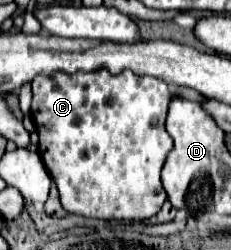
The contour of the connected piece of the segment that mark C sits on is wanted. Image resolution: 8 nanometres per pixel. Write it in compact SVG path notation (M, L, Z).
M95 69L89 73L73 73L67 75L63 71L57 71L55 75L37 75L31 83L33 87L33 101L31 101L31 117L35 121L37 133L39 133L39 155L51 173L59 195L61 195L61 205L67 213L73 215L83 215L83 217L95 217L95 219L125 219L125 221L145 221L151 219L167 199L163 187L161 187L161 167L173 149L173 139L165 129L165 117L169 111L169 103L173 99L173 93L169 91L167 83L161 79L155 79L151 75L135 75L133 71L121 71L119 75L109 73L107 69Z

